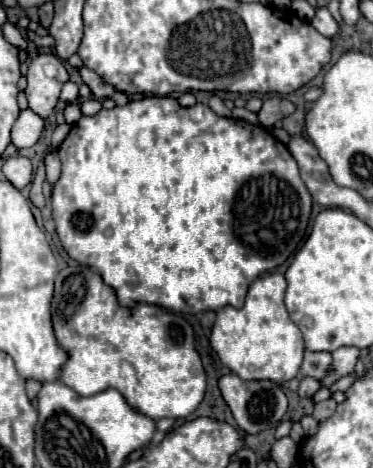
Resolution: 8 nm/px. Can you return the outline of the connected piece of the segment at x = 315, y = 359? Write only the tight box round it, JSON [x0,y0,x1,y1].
[300,352,332,380]

